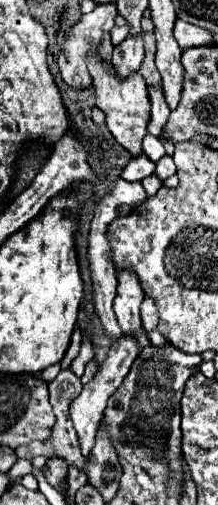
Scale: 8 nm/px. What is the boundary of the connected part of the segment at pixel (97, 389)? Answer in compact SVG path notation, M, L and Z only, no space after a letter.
M124 335L120 343L116 343L116 347L110 347L110 353L106 357L106 361L100 365L96 377L84 385L82 393L72 401L70 405L70 417L74 421L74 429L78 433L78 441L80 441L80 449L82 449L82 455L84 459L88 461L90 453L92 453L92 447L94 447L94 439L96 439L96 431L98 431L98 425L102 421L102 415L104 415L104 409L106 409L106 401L108 397L120 387L120 383L124 381L124 377L128 375L134 359L138 357L138 347L136 347L136 341L132 339L132 335Z

